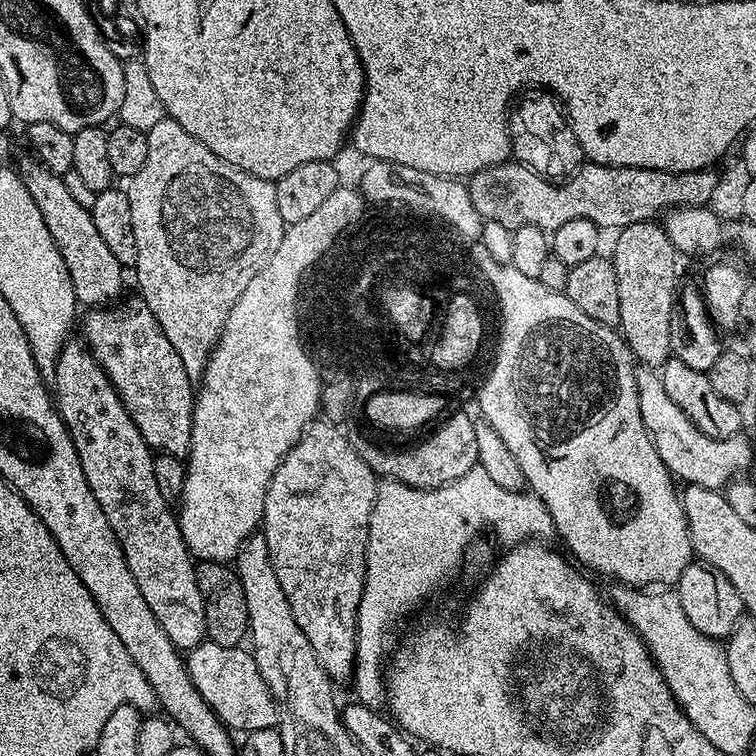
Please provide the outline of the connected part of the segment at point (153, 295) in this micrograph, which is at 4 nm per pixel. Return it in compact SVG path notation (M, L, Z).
M170 118L158 122L158 126L149 130L148 141L150 142L150 151L146 154L146 162L143 164L142 170L138 170L138 174L131 176L126 184L126 191L130 198L130 218L134 221L134 242L138 242L138 258L134 265L136 284L140 287L138 296L154 314L154 318L158 320L162 334L173 346L178 358L182 358L182 366L186 366L186 374L193 382L196 382L203 377L204 368L212 356L212 350L216 347L220 332L224 329L226 318L230 314L230 310L234 310L234 302L238 302L238 298L242 298L242 290L246 290L246 286L250 286L250 282L256 277L258 270L262 270L262 266L266 266L266 262L270 262L270 258L274 258L274 250L278 250L278 246L282 246L286 225L282 222L282 214L278 214L278 202L274 198L276 185L273 181L246 174L242 169L235 168L233 164L228 164L222 158L218 158L218 154L214 154L206 146L202 146L202 142L198 142L198 138L194 138L186 130L182 130L182 126L178 126L178 122L174 122Z

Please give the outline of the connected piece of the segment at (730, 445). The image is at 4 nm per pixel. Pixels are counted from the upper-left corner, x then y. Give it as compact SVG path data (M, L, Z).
M637 367L636 385L638 386L638 410L642 410L642 422L658 450L658 458L662 458L662 462L677 481L685 485L697 484L703 488L720 490L737 479L743 473L740 472L743 468L751 466L752 448L744 441L745 437L743 435L723 438L707 436L702 430L698 430L698 426L694 426L694 422L690 422L690 418L686 418L686 414L682 414L682 409L670 399L670 394L666 394L666 386L662 386L662 378L655 367Z

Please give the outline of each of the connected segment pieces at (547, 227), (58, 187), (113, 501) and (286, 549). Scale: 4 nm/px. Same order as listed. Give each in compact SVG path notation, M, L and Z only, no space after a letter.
M505 162L474 173L467 181L467 186L470 202L474 202L474 210L478 210L478 214L484 221L498 222L498 226L506 226L509 230L522 226L538 226L544 232L551 234L558 230L558 226L566 226L566 222L572 222L574 218L586 218L601 230L607 228L619 230L634 222L656 220L673 208L707 205L710 201L708 199L715 194L716 187L720 184L719 178L714 173L712 168L699 168L693 172L667 172L653 168L584 162L571 176L556 183L546 176L539 176L525 164Z
M39 162L31 163L22 168L24 185L42 213L46 230L50 230L50 238L54 238L58 254L62 254L62 262L66 262L77 301L81 305L92 304L88 306L108 306L119 301L119 296L124 292L126 268L118 262L118 258L114 258L106 242L102 242L98 229L94 227L91 211L78 202L75 191L64 181L67 179L63 175L52 172Z
M65 343L56 363L54 403L72 435L82 474L86 474L86 482L90 490L94 490L94 498L98 498L98 506L102 506L102 514L106 514L106 522L110 522L110 530L114 530L122 546L126 566L130 566L130 574L134 574L134 582L138 582L142 598L146 598L150 610L154 610L154 618L158 618L162 630L166 630L177 648L194 649L206 639L206 614L196 581L196 564L180 533L177 513L168 509L171 508L170 501L162 498L162 490L158 490L158 482L154 478L153 449L142 438L138 426L134 426L116 387L104 372L104 367L83 343L72 343Z
M316 422L304 433L304 437L296 443L284 456L283 462L272 476L272 481L266 494L266 506L264 507L264 519L262 521L262 534L266 538L266 546L270 550L270 562L274 566L274 574L278 574L278 582L286 594L286 602L290 602L290 614L294 614L294 622L306 634L310 646L314 646L314 654L318 654L318 662L322 670L326 670L328 677L334 682L340 680L351 681L356 666L356 623L358 622L358 610L364 593L364 575L366 574L366 546L368 545L368 523L370 522L370 510L376 501L376 486L378 477L362 462L360 455L352 448L352 441L347 435L339 432L337 425L332 422Z

